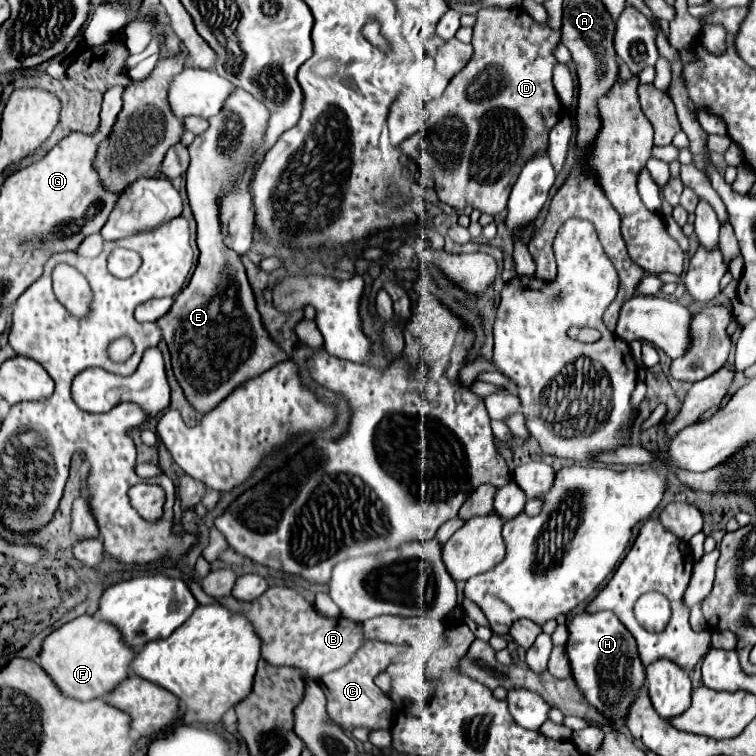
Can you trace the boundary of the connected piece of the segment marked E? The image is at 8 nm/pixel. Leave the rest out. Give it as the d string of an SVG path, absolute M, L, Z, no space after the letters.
M236 87L236 91L226 99L220 113L210 117L208 123L210 123L208 129L204 133L196 135L194 141L188 145L190 165L188 165L186 175L184 175L188 201L190 201L194 219L198 223L198 239L196 239L198 249L200 249L198 267L196 267L190 283L186 285L186 289L174 299L172 309L158 319L158 325L162 329L162 337L172 353L174 375L176 375L188 403L198 413L208 413L222 399L226 399L226 395L230 395L238 385L242 385L250 377L260 375L262 371L274 367L276 363L288 359L288 355L274 343L274 339L266 331L262 317L256 309L254 293L252 293L250 283L246 279L246 271L244 271L244 265L240 261L240 255L236 255L234 251L228 251L228 247L224 247L224 241L222 241L224 237L222 237L222 231L218 225L218 215L216 215L216 199L220 195L220 183L224 183L224 179L232 181L232 173L244 165L244 161L250 157L252 149L260 143L260 139L264 135L264 125L268 125L268 109L264 107L264 103L260 103L256 97L252 97L248 91Z

